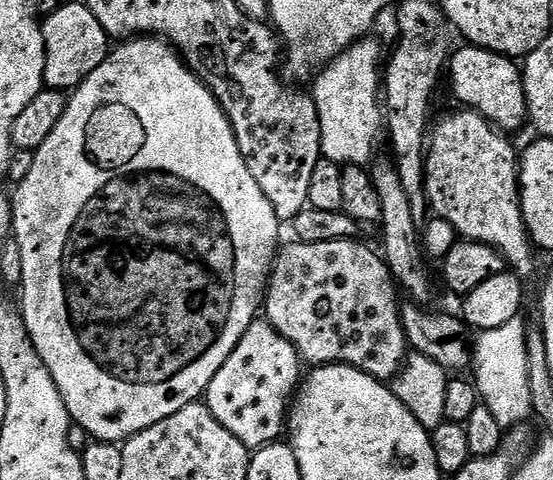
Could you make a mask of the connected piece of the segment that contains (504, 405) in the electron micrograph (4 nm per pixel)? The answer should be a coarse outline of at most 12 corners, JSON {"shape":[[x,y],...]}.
{"shape":[[522,316],[473,341],[473,384],[504,427],[532,416]]}

